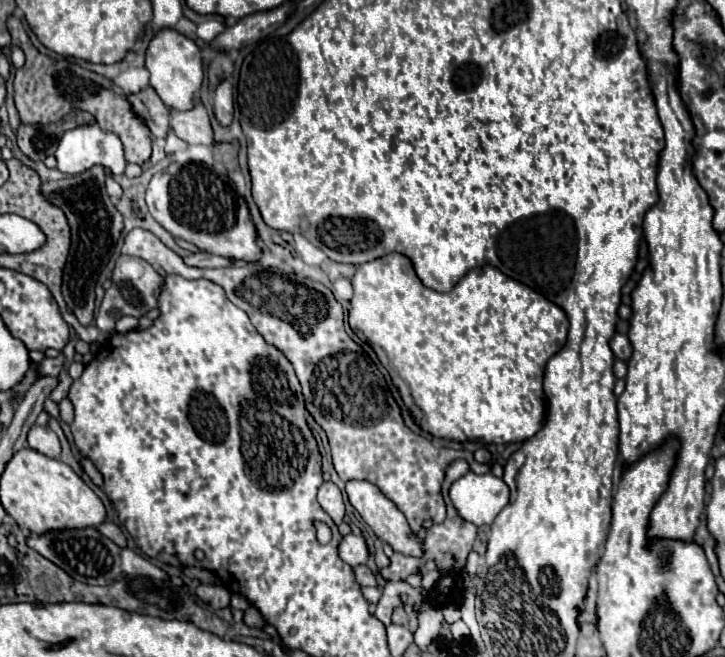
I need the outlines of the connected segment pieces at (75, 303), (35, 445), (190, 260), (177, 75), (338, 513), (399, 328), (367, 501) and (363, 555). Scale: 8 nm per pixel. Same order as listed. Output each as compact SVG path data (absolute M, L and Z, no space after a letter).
M92 167L90 171L78 175L78 177L68 177L60 181L42 181L40 191L44 199L58 209L64 211L70 231L72 231L72 245L70 245L70 255L64 267L64 283L62 283L62 293L64 301L70 311L74 311L76 319L80 325L88 327L92 323L92 313L94 313L94 283L108 259L112 257L112 251L116 247L116 241L122 231L122 221L120 213L110 201L106 187L106 173L102 167Z
M32 425L28 431L28 445L32 449L40 451L42 455L48 455L54 459L58 459L58 455L60 455L60 441L50 427Z
M204 251L188 255L188 257L184 257L184 261L186 261L186 265L194 265L194 267L230 267L230 265L234 265L234 259L204 253Z
M160 29L146 47L146 69L150 71L150 85L156 89L166 107L180 111L192 107L192 99L202 85L204 73L200 49L190 37L178 33L176 29Z
M328 481L328 483L322 483L322 487L318 489L318 503L322 505L322 509L334 519L336 525L342 523L344 519L344 503L342 503L342 493L340 489Z
M390 253L386 257L368 261L364 265L360 265L352 277L352 285L354 285L354 297L350 301L350 317L348 323L354 333L358 333L362 338L368 339L370 345L378 345L386 351L383 355L382 365L389 372L394 385L412 415L419 409L424 413L424 424L417 424L424 432L434 435L434 437L442 437L442 439L452 439L458 443L464 441L486 441L486 443L496 443L496 445L504 445L504 443L520 443L530 439L532 435L536 435L544 423L544 391L542 391L542 377L544 377L544 367L548 363L550 357L554 357L566 343L566 335L568 335L568 319L564 315L564 311L560 307L556 307L554 303L550 303L546 297L538 295L536 291L532 291L530 287L502 275L498 269L484 265L484 267L476 267L474 271L466 273L448 293L438 293L432 291L428 287L424 287L420 283L420 279L416 277L412 263L408 257L400 255L400 253Z
M352 479L346 483L346 493L350 499L350 505L360 513L360 517L372 527L372 531L376 533L378 539L386 541L394 551L398 553L406 553L406 555L422 555L422 545L416 541L416 537L412 535L404 513L370 481L358 481Z
M346 535L340 545L338 545L338 555L344 563L348 563L350 567L356 567L356 565L362 565L366 563L368 559L368 549L366 549L366 543L360 535Z

